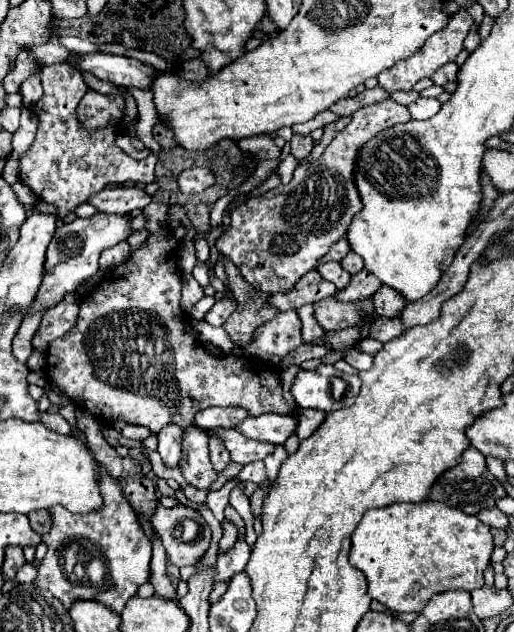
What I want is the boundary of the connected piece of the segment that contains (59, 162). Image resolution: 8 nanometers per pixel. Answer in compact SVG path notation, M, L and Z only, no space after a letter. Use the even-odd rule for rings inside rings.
M66 63L44 65L40 71L44 95L34 105L38 117L38 133L30 149L20 157L20 181L28 185L38 199L56 207L58 217L64 219L68 213L74 213L76 207L88 203L94 193L100 193L108 183L116 181L131 183L152 183L156 153L148 155L142 161L132 159L122 149L114 145L116 129L86 131L76 117L76 105L80 97L88 91L80 71L72 69Z

